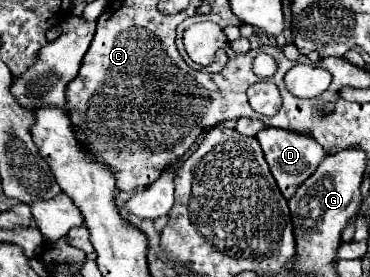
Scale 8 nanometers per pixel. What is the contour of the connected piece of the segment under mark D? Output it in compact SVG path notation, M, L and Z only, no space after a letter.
M266 127L256 135L256 139L260 141L264 157L270 165L270 171L286 199L290 199L296 193L296 189L318 169L318 165L326 157L326 151L322 147L318 147L318 143L314 143L314 139L310 135L304 135L304 133Z

